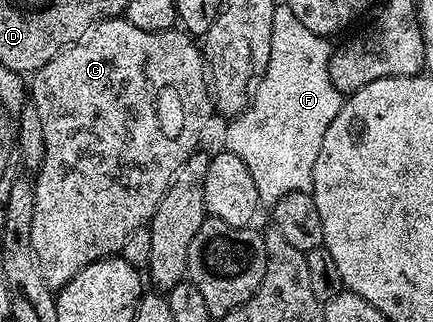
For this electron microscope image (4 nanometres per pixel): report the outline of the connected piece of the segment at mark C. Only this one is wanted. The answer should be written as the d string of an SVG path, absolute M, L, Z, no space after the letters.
M123 16L116 18L105 18L103 21L92 26L89 31L83 35L77 42L73 42L70 46L64 46L59 53L51 56L51 60L47 60L47 64L43 64L43 68L39 68L32 75L31 81L31 105L39 112L39 120L43 120L43 136L45 137L45 159L41 162L40 170L36 171L35 181L33 182L33 191L35 192L35 216L31 216L31 248L35 248L35 260L39 260L39 272L43 272L43 280L47 280L47 284L54 292L60 291L61 287L67 285L83 268L87 268L87 264L95 264L104 258L112 258L120 255L124 248L124 242L128 240L136 229L140 226L148 226L153 214L159 208L159 204L163 200L163 196L167 192L167 188L173 183L173 176L179 172L181 165L189 159L198 149L197 141L201 138L201 133L205 130L205 125L209 122L209 117L214 117L215 111L213 109L213 96L211 93L211 83L207 77L207 63L202 47L197 46L192 37L186 34L184 29L174 28L171 30L164 30L156 34L155 32L143 32L143 28L135 28L135 24L131 24Z

